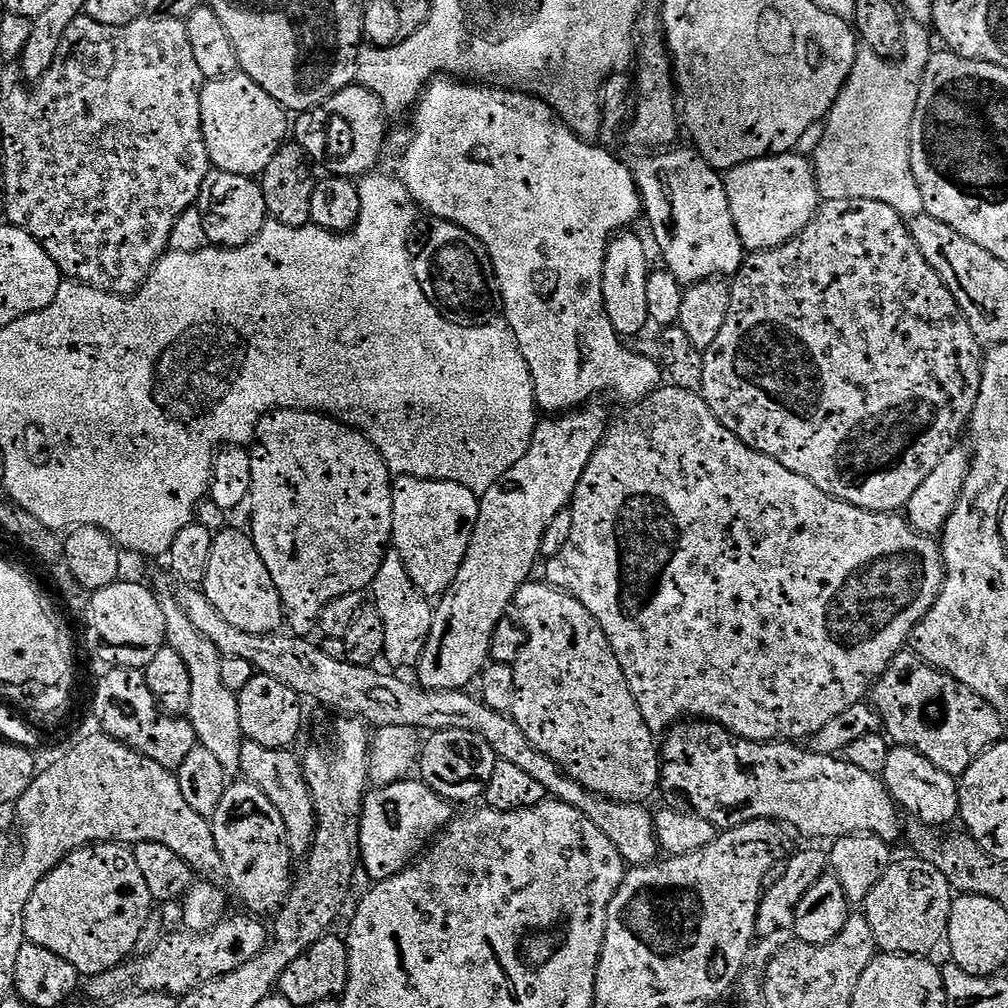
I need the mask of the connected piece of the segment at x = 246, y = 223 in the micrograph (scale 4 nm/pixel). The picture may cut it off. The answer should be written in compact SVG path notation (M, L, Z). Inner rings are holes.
M209 171L206 182L202 182L198 207L204 214L208 244L217 248L246 246L270 220L259 183L251 176L229 172Z

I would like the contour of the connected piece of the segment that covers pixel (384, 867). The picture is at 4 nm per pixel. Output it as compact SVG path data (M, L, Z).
M409 778L407 780L398 780L394 784L383 785L379 790L381 792L376 792L376 790L369 791L368 795L365 796L364 814L360 821L360 860L362 861L362 868L363 871L365 868L373 876L371 879L376 882L388 880L391 876L396 876L399 872L403 872L405 868L409 867L429 847L430 841L439 836L454 819L454 811L452 812L452 809L454 809L453 805L449 801L444 800L429 784L425 784L423 779Z

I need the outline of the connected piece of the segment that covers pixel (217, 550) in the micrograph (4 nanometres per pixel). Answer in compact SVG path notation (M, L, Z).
M229 526L223 532L213 535L210 566L202 581L202 591L208 596L210 602L214 602L214 606L218 606L218 614L222 614L226 622L238 626L238 630L246 630L246 634L270 634L281 631L285 627L284 604L280 601L280 595L274 586L274 578L270 578L270 570L266 570L247 531L239 532L235 526Z

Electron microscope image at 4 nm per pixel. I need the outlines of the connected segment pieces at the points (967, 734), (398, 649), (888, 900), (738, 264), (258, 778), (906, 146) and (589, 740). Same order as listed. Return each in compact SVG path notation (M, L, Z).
M911 650L898 653L888 663L880 679L870 689L870 703L880 716L883 731L893 745L918 750L918 754L930 758L930 762L934 762L938 770L946 770L946 774L957 778L963 776L965 770L984 751L999 744L1006 736L1005 717L1000 716L998 710L994 710L994 706L986 702L986 698L962 686L950 674L930 666L918 653Z
M392 550L385 555L378 566L378 574L370 585L370 593L374 599L374 607L382 614L382 623L386 625L386 646L383 659L401 660L404 664L419 665L422 654L426 650L426 642L430 638L432 613L434 604L429 597L410 578L406 570L406 562L402 562L400 553Z
M919 858L911 859L897 859L888 867L878 886L864 900L862 915L870 922L881 953L927 957L932 954L928 952L945 943L954 893L938 866Z
M673 147L671 150L661 151L659 154L640 154L636 161L631 161L632 177L636 179L636 185L640 188L640 199L642 201L643 211L646 213L646 220L652 223L652 232L656 235L656 244L664 251L664 260L667 271L674 274L674 278L678 278L680 283L685 286L701 284L703 280L715 280L717 278L735 277L736 271L744 265L746 259L746 249L738 238L738 230L734 226L734 218L730 214L730 202L726 198L726 186L724 185L724 176L717 169L713 168L699 151L693 150L691 147L680 148Z
M245 739L242 750L240 751L240 772L247 783L256 784L264 791L266 798L270 798L270 802L274 802L274 806L278 806L278 814L282 814L282 822L286 822L288 844L292 847L293 853L304 854L307 853L312 840L316 836L318 817L308 783L304 781L304 769L302 767L301 757L299 755L295 756L294 753L295 751L282 748L267 748L258 742Z
M909 19L905 23L904 47L899 62L893 62L889 57L880 56L866 47L857 51L856 68L838 101L839 111L844 111L848 120L833 115L823 125L824 137L814 155L816 182L820 185L820 194L824 200L877 200L886 202L886 206L905 218L925 215L922 190L918 190L912 169L912 123L920 97L920 83L924 81L924 71L932 57L934 45L928 40L916 40L919 32L922 32L922 26L917 20Z
M547 582L536 583L523 584L518 590L514 601L514 612L517 612L515 615L526 625L526 639L524 648L520 652L520 657L518 657L514 665L516 671L516 700L510 709L512 719L522 730L522 734L526 734L526 738L530 738L530 742L535 748L542 750L542 754L546 754L552 759L566 775L574 778L582 786L589 788L591 792L596 792L599 796L605 796L611 800L620 800L623 804L639 804L647 801L647 796L654 795L656 788L658 792L662 784L660 778L662 752L658 747L657 737L650 730L648 723L642 718L642 710L626 682L626 674L622 674L622 666L602 630L602 626L593 618L590 610L586 610L586 606L582 606L582 602L574 599L569 592L563 592L562 589L555 588L553 584Z

